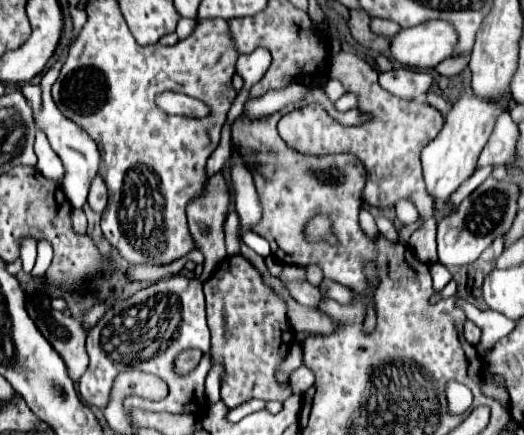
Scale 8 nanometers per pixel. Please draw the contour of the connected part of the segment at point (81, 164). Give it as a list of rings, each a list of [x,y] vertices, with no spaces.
[[[59,60],[43,78],[41,78],[41,110],[33,114],[33,120],[35,120],[35,126],[47,136],[51,148],[57,152],[57,156],[61,158],[63,166],[65,166],[65,180],[61,184],[63,192],[65,192],[65,198],[71,202],[73,208],[83,208],[87,204],[87,192],[89,192],[89,186],[91,186],[91,180],[95,178],[97,174],[97,166],[99,166],[99,150],[97,150],[97,144],[87,136],[83,134],[83,130],[79,126],[75,126],[75,122],[67,120],[59,108],[55,106],[53,98],[51,98],[51,86],[53,82],[57,80],[59,76],[59,70],[63,66],[63,60]]]

